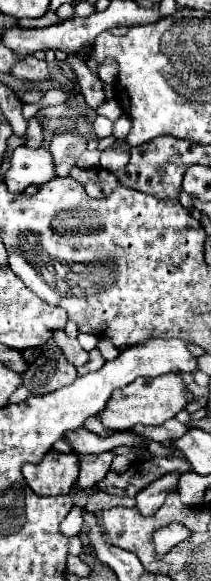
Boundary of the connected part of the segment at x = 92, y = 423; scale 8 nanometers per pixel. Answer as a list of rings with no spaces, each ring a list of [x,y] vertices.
[[[97,417],[88,418],[83,425],[89,431],[99,435],[100,437],[108,437],[115,433],[120,433],[120,431],[107,430],[103,428],[102,423],[99,421]]]

